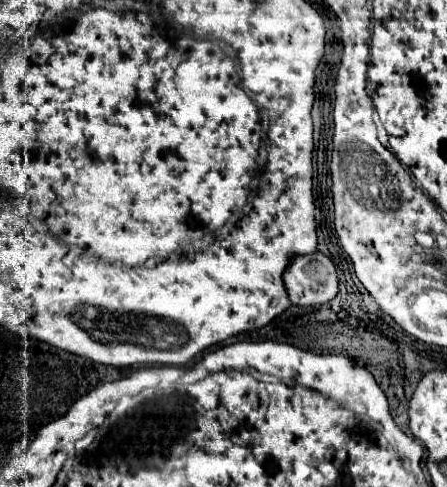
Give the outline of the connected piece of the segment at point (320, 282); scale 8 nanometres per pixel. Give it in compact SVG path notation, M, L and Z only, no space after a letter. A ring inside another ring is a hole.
M322 252L294 256L282 278L288 300L296 306L324 304L338 294L336 268Z

